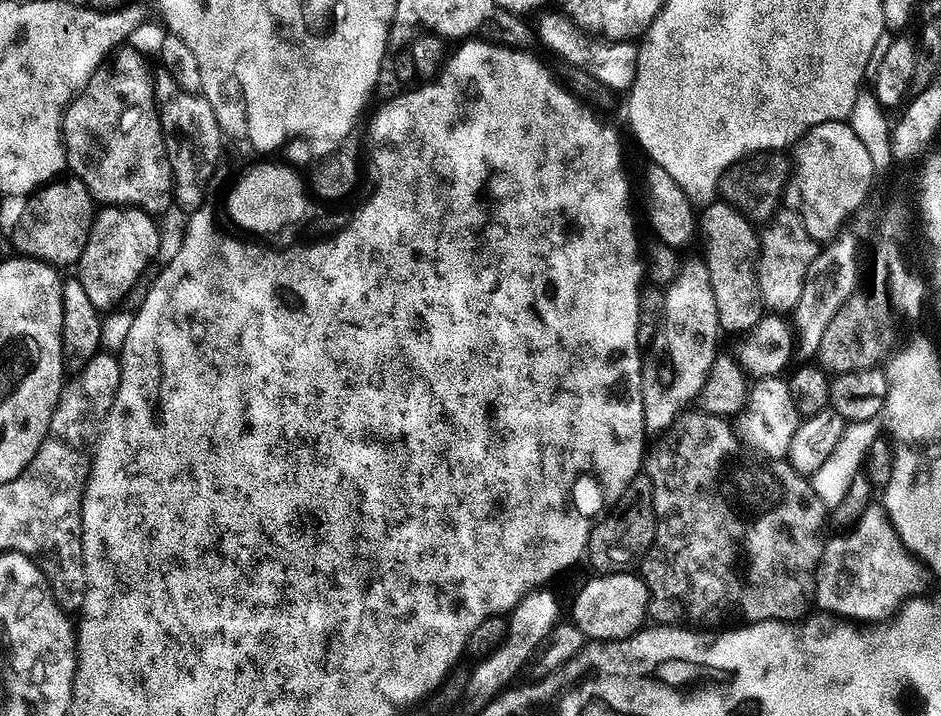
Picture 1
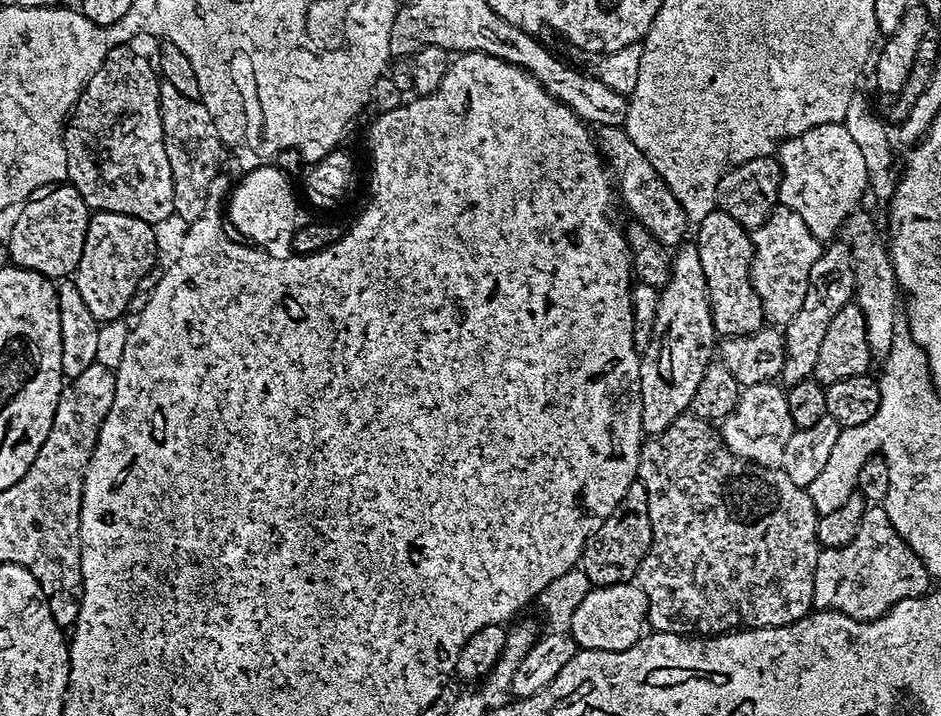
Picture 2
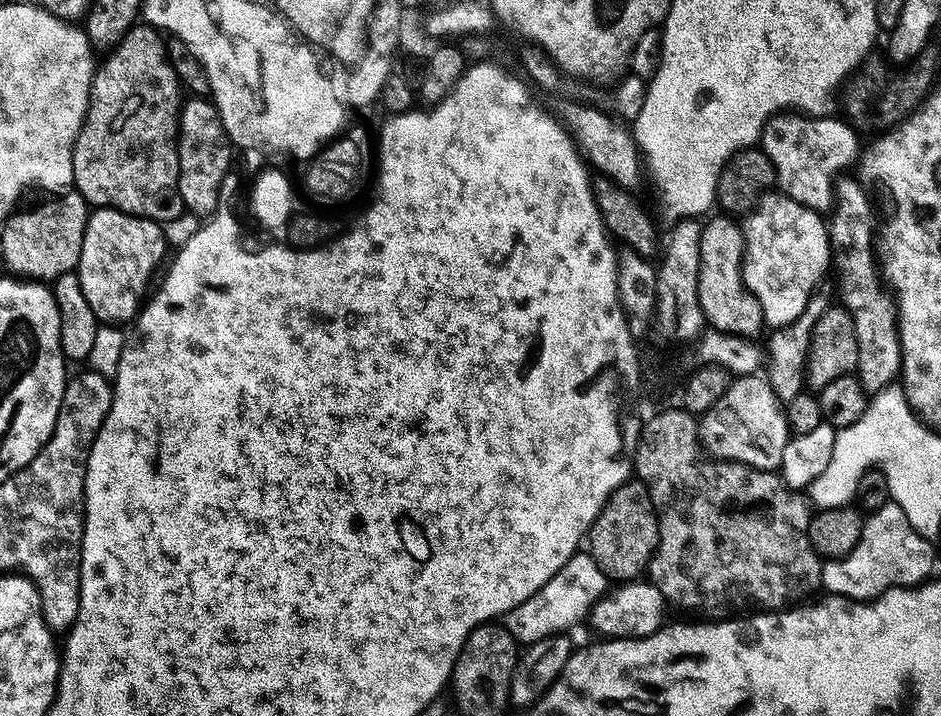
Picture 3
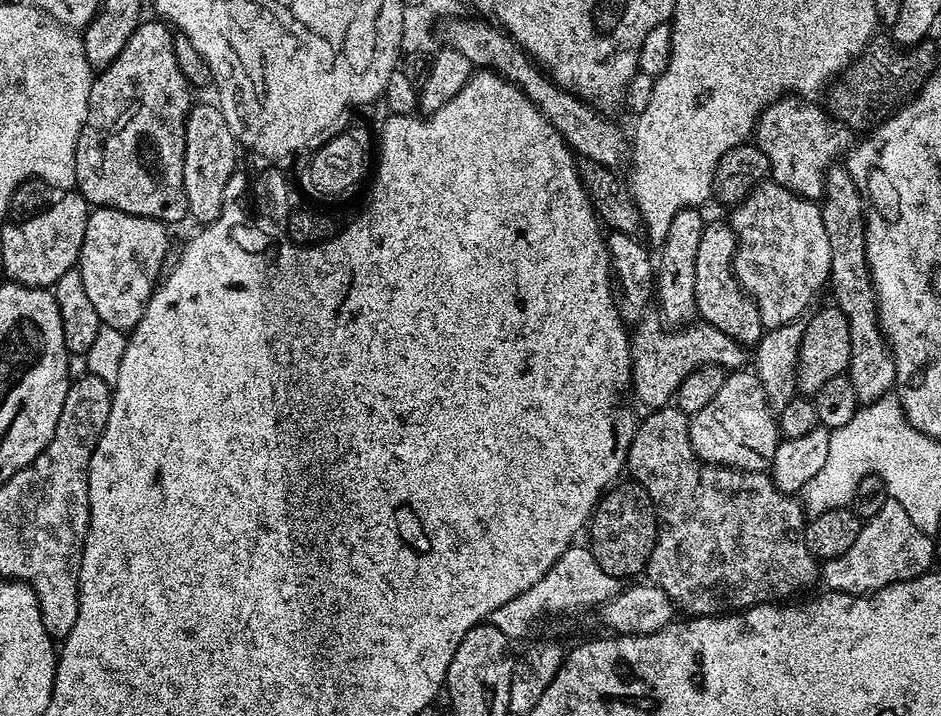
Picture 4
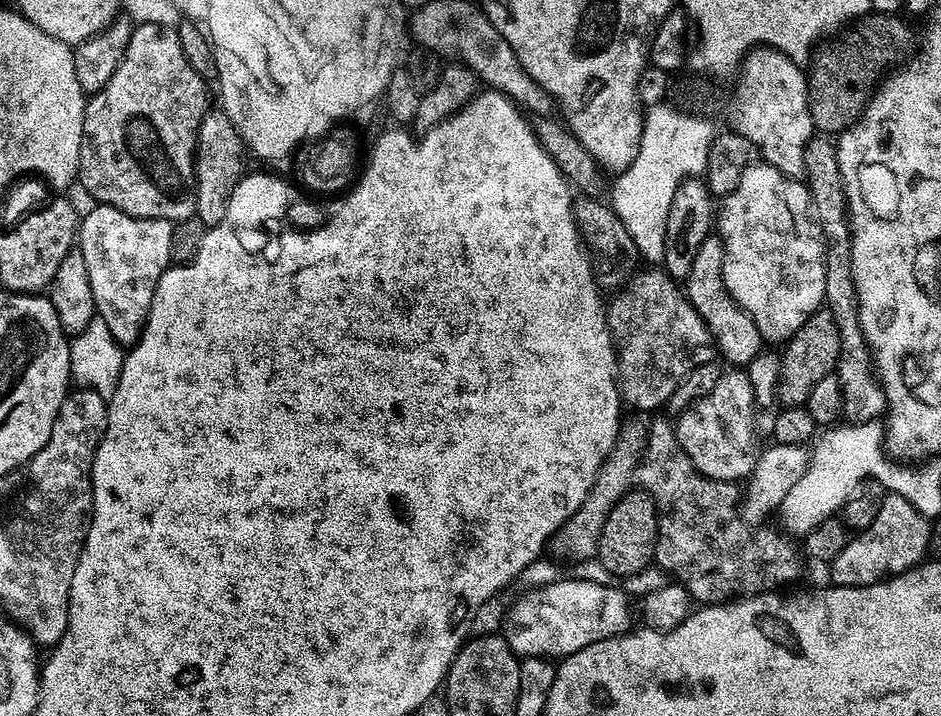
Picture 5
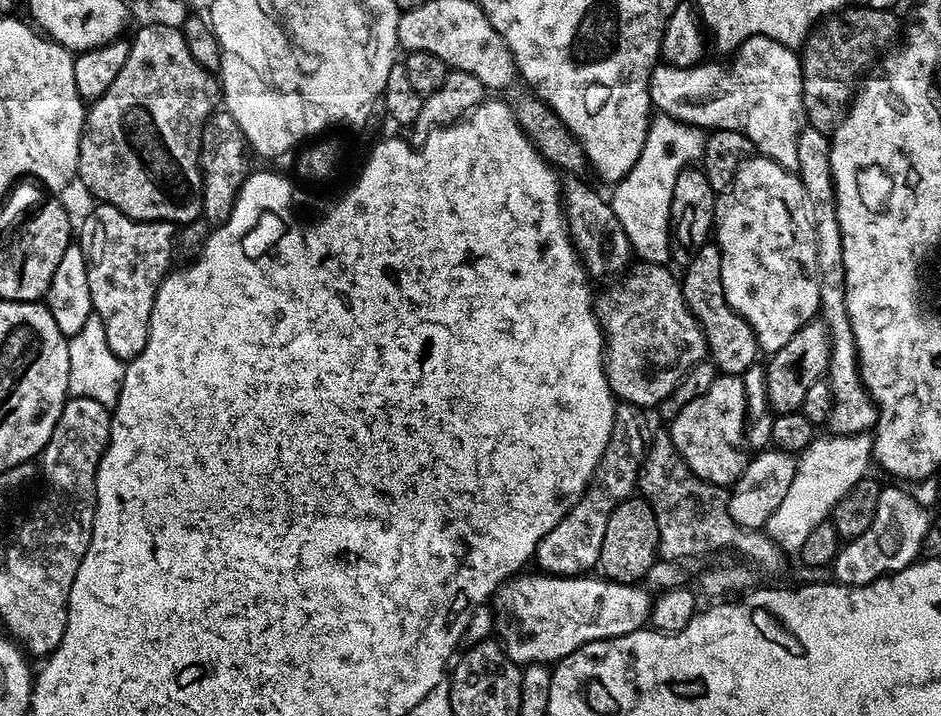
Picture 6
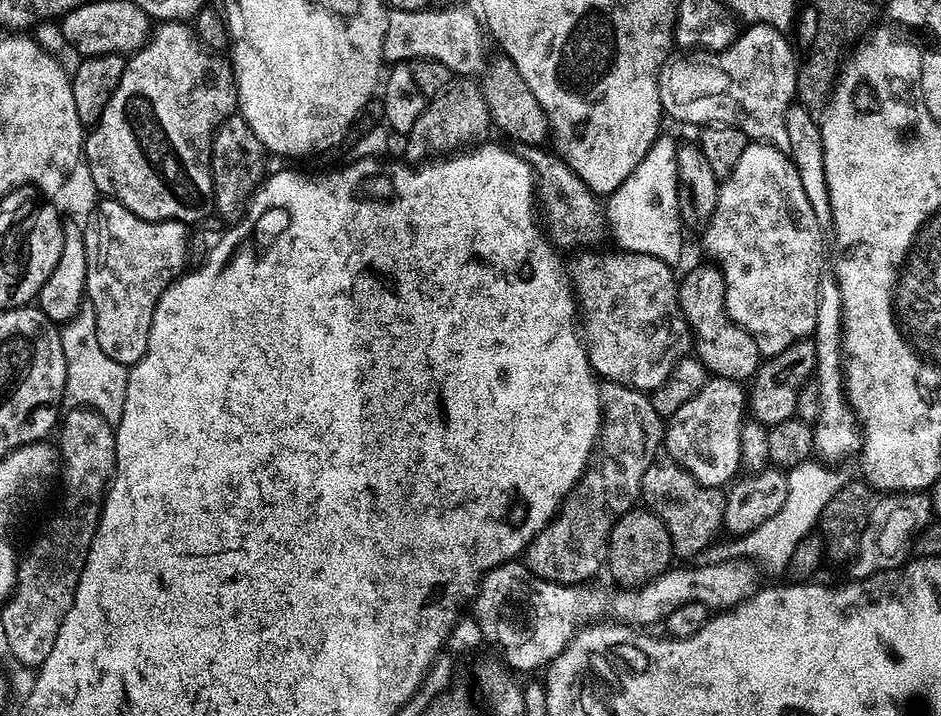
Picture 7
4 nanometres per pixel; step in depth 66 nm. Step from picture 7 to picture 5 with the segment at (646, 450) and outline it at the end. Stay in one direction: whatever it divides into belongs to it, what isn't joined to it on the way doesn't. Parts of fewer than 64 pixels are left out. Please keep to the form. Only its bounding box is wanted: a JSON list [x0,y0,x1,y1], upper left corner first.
[554,420,648,562]

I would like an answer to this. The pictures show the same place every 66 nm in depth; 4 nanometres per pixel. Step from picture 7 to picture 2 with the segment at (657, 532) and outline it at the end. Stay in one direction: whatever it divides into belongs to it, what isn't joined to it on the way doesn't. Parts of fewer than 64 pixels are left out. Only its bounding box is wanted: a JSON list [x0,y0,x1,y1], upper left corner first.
[578,479,651,586]

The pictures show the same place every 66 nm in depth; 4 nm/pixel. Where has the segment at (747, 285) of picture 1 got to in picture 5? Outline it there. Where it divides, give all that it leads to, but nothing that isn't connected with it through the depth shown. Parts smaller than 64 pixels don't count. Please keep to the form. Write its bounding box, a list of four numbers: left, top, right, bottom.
[686,234,766,366]

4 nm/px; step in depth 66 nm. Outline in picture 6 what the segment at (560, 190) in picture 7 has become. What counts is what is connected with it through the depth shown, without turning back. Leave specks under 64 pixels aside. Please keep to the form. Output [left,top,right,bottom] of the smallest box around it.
[562,178,633,278]

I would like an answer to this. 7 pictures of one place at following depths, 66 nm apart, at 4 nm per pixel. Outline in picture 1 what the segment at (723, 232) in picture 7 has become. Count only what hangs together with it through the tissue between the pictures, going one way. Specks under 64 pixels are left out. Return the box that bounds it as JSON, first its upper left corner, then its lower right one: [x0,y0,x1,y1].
[756,223,818,314]

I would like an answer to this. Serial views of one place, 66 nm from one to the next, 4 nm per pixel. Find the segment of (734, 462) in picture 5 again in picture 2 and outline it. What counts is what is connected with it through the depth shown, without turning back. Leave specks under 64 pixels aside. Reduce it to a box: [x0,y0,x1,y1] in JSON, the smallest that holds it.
[722,382,794,467]

